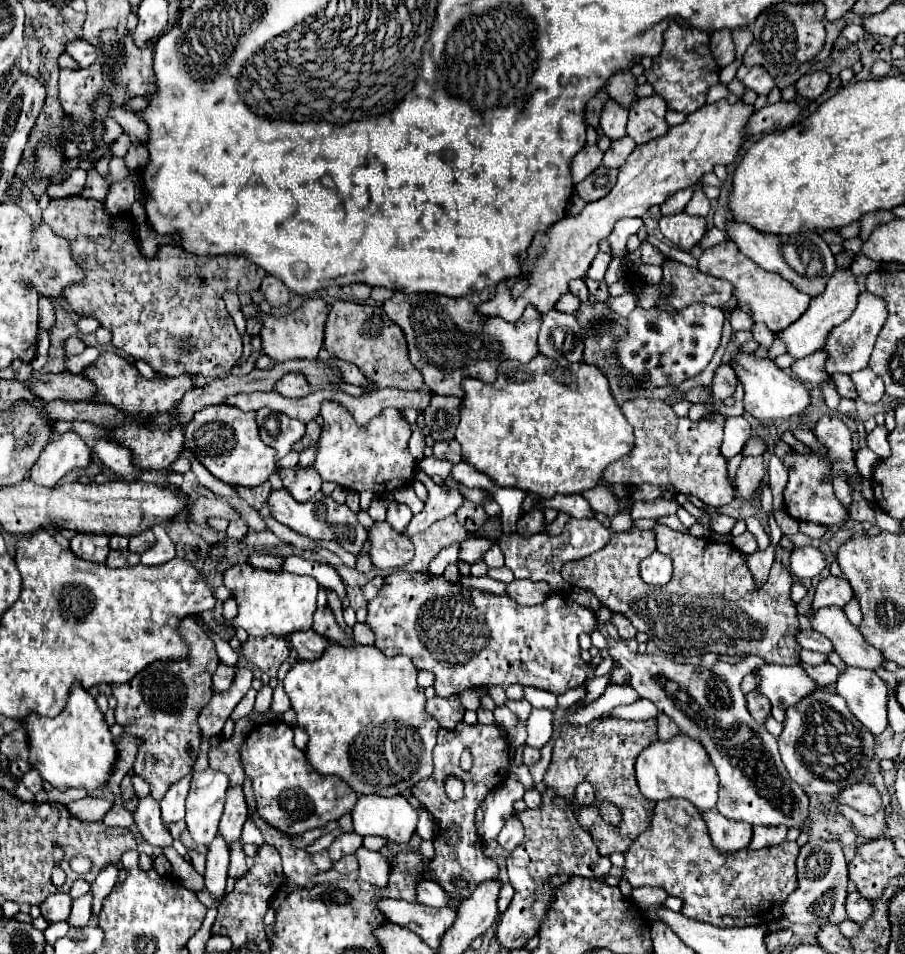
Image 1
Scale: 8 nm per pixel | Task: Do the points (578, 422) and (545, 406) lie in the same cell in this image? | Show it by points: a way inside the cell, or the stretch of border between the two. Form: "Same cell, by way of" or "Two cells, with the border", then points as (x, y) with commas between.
Same cell, by way of (577, 422)

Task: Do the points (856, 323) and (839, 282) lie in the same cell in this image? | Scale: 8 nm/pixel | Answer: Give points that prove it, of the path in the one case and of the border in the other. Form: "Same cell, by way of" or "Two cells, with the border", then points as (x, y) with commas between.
Two cells, with the border (824, 349), (825, 340), (829, 332), (851, 316), (857, 305), (860, 293)

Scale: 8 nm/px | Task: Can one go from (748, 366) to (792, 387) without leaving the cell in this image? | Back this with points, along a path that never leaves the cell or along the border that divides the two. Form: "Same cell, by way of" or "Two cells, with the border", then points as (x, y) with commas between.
Same cell, by way of (765, 376), (786, 388)

